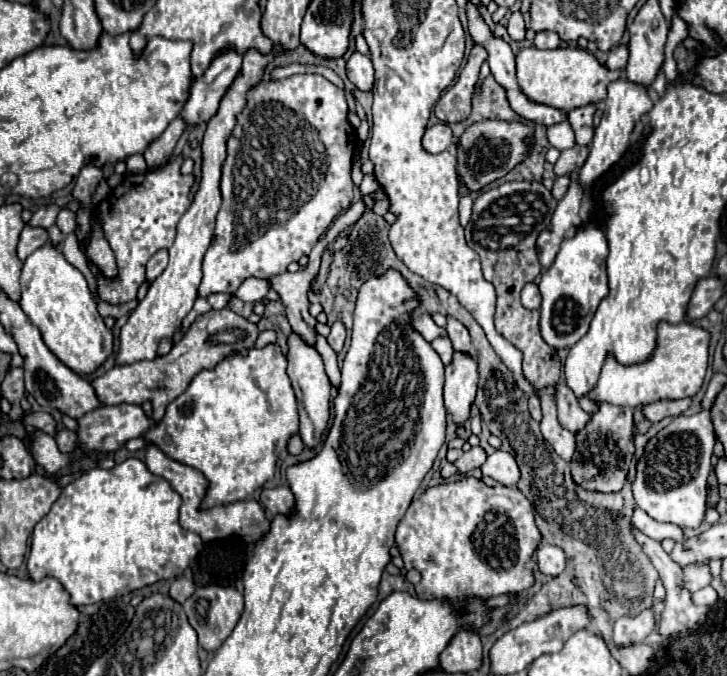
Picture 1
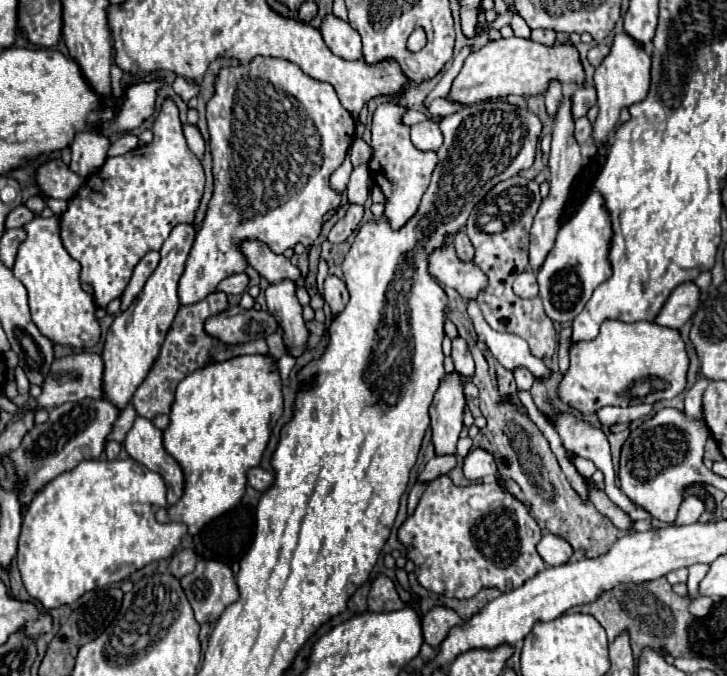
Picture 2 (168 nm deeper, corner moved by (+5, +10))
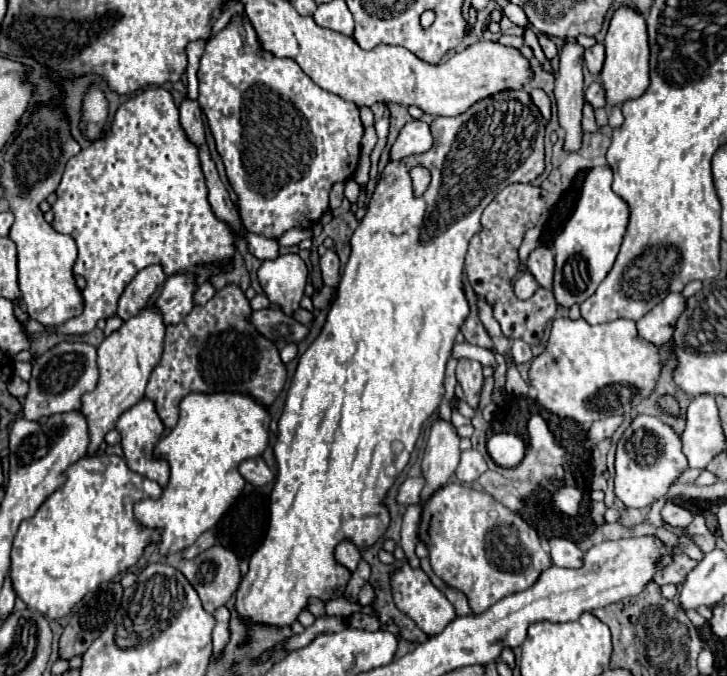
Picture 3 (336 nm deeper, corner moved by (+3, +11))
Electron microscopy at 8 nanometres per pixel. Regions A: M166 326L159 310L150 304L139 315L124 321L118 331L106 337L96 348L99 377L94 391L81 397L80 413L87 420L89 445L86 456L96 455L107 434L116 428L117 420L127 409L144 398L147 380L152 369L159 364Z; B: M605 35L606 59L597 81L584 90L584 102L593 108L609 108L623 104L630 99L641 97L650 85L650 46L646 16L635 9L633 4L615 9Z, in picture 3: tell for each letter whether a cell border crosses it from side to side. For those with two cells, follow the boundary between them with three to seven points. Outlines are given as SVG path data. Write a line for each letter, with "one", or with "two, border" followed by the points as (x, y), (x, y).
A: one
B: two, border (599, 77), (604, 89), (606, 102), (609, 106)

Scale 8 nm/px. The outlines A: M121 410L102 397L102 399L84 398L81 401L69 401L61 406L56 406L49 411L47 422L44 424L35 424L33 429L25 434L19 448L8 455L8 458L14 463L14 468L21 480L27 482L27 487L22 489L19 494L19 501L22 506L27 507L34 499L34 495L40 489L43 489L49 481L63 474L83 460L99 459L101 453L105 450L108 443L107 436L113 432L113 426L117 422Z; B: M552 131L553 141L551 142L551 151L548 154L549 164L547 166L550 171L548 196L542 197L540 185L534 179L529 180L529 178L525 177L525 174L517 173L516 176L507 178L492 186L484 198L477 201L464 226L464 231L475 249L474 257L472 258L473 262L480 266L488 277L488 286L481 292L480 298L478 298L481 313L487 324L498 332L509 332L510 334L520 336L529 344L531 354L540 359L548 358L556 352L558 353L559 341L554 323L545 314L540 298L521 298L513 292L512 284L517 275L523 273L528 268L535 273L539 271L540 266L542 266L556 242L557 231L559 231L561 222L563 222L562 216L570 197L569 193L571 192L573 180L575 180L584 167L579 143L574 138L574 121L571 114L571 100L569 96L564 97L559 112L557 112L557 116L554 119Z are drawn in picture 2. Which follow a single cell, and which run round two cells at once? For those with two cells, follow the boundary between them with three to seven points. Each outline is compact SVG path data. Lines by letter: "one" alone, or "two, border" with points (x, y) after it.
A: one
B: two, border (543, 198), (529, 229), (529, 267)

